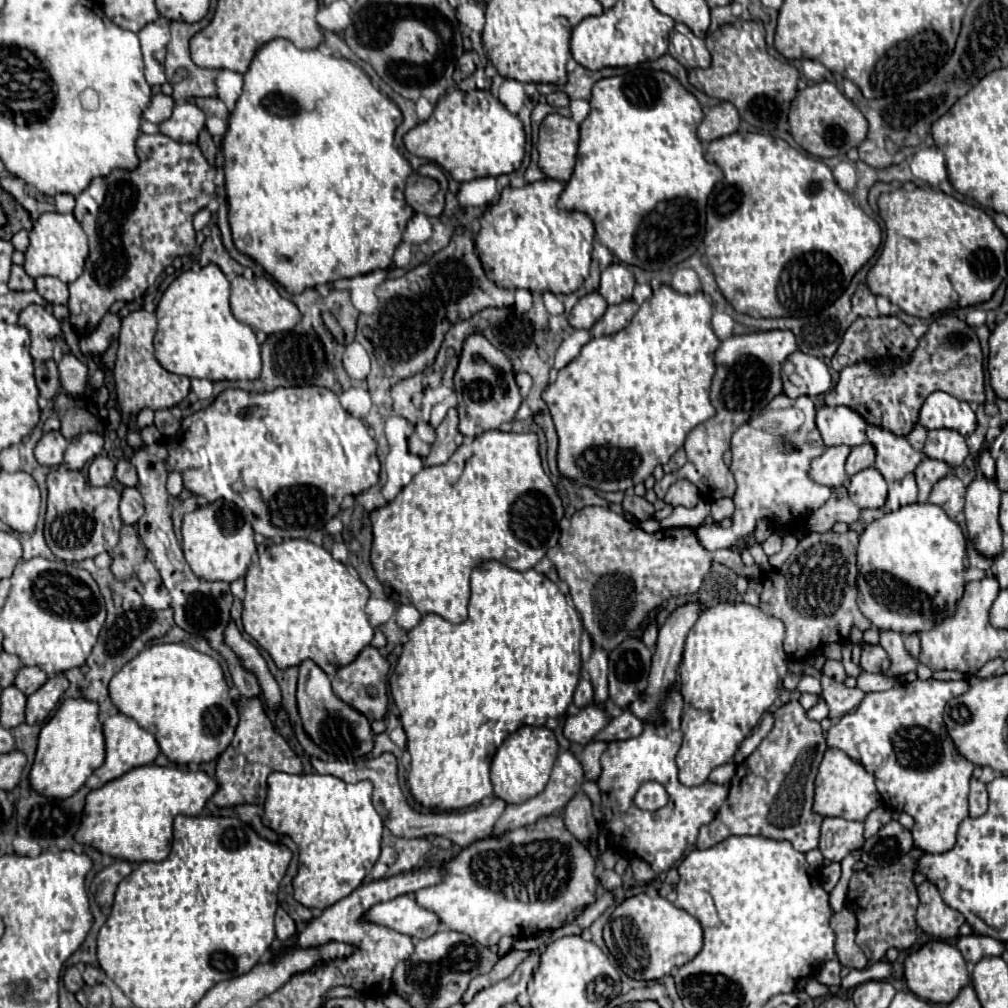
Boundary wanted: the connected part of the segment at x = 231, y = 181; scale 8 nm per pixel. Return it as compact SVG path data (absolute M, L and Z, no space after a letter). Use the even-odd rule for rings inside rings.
M273 39L265 43L255 53L247 73L243 75L243 81L245 81L243 93L229 115L229 125L221 139L221 153L225 157L223 171L225 171L225 189L227 189L227 203L229 203L229 225L231 225L231 235L233 235L233 243L237 251L243 255L249 255L253 261L263 265L263 269L277 283L281 283L289 293L295 293L295 295L307 287L333 283L343 277L357 277L357 275L371 273L375 269L389 269L393 263L393 253L403 239L405 225L413 217L413 209L409 209L409 205L403 199L405 179L411 173L411 165L393 145L395 129L403 119L399 107L385 95L381 95L377 87L373 87L371 79L359 65L343 57L325 55L319 49L309 49L309 51L297 49L291 41L285 41L285 39Z

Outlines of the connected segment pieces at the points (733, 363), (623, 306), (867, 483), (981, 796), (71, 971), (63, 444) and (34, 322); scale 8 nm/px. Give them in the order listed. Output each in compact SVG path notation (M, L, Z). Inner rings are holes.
M759 331L747 335L731 335L721 341L715 351L715 375L711 385L711 405L715 407L715 417L697 425L685 439L687 463L667 473L661 481L655 483L655 493L659 499L665 497L667 489L681 479L689 479L701 493L705 501L715 501L721 497L733 497L735 479L729 467L723 463L723 453L729 449L731 435L737 427L747 423L757 409L759 413L769 405L769 401L781 393L781 363L797 351L793 333L789 331Z
M633 299L623 301L619 305L609 305L605 315L591 327L591 335L601 337L601 335L611 335L611 333L621 331L633 319L637 309L639 305Z
M875 467L863 469L851 477L849 497L859 509L881 509L887 499L887 483Z
M973 779L971 785L971 793L969 793L969 815L971 817L979 817L983 815L987 809L987 793L985 793L985 785L977 783L977 779Z
M73 965L73 967L67 967L65 973L63 973L63 985L67 991L71 993L77 993L77 989L83 987L83 979L81 979L81 973L79 969Z
M49 431L45 433L37 447L35 447L35 459L41 465L49 465L49 467L59 467L63 463L63 453L67 449L67 441L59 431Z
M27 305L19 313L19 323L31 333L31 357L47 361L53 355L55 339L61 335L61 323L41 305Z

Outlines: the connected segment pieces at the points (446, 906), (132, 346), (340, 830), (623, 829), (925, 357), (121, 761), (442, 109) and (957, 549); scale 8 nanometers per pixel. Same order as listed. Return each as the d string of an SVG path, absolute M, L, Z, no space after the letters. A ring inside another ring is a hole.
M549 815L537 819L533 825L471 843L443 865L443 879L437 885L419 889L413 895L423 909L437 913L441 923L451 931L465 933L481 945L491 947L503 935L531 937L535 931L561 927L573 909L595 903L595 885L595 859L589 849L565 829L561 817Z
M145 309L133 311L123 319L121 333L119 333L119 351L115 361L115 387L117 387L117 401L125 415L135 415L141 409L169 409L183 401L191 389L189 377L173 375L165 371L159 361L153 355L153 337L155 337L157 321L155 313L149 313Z
M271 773L267 779L267 799L263 823L271 827L275 833L289 835L299 847L299 871L293 877L293 897L305 907L325 909L347 897L353 889L359 887L367 871L375 865L381 853L381 833L383 821L371 803L371 783L359 781L355 785L341 781L335 775L319 775L319 773Z
M673 683L659 707L659 723L643 721L643 733L627 741L613 741L607 745L601 755L601 775L597 779L601 791L601 811L603 811L603 829L607 829L613 849L625 849L635 853L639 859L645 859L655 873L667 871L675 861L683 857L697 841L701 825L707 825L715 819L719 807L725 803L727 787L707 781L699 787L685 787L677 779L675 755L683 741L681 731L681 713L683 697L679 683ZM645 781L657 781L669 793L665 807L655 813L641 811L633 805L633 795Z
M939 315L919 339L917 349L907 361L893 363L889 375L883 375L873 363L859 361L847 365L841 371L839 383L833 391L825 393L829 407L845 405L857 411L867 423L893 431L895 435L907 435L919 417L919 409L925 397L933 391L945 391L959 401L981 405L985 401L983 391L983 353L975 331L955 315Z
M121 713L107 717L103 721L103 735L105 735L105 763L95 771L95 775L101 779L101 783L109 783L135 767L149 765L159 755L159 745L155 741L155 737L149 731L141 729L133 719L121 715Z
M479 89L445 93L433 115L405 133L403 143L409 153L441 165L459 183L511 173L519 169L525 155L525 133L519 117L509 113L489 91Z
M913 503L885 513L865 527L857 549L857 605L877 627L921 633L947 613L965 589L965 537L939 505Z

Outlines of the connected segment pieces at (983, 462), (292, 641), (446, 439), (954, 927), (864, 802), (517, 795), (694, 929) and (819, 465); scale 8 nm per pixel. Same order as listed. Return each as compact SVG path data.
M983 451L983 453L981 453L981 457L979 457L979 467L981 467L981 471L983 471L983 475L985 475L987 479L993 479L993 477L995 477L995 461L993 461L993 457L989 455L989 451Z
M289 539L279 545L269 545L259 557L259 565L251 565L247 569L245 591L243 627L259 643L259 647L271 655L279 669L313 659L327 675L333 675L339 667L349 665L373 639L373 627L365 615L365 603L369 599L367 585L359 579L355 569L347 569L343 563L335 561L325 547L307 539Z
M451 407L447 417L443 419L443 423L437 427L437 439L431 445L431 453L425 459L427 465L441 465L453 455L453 451L457 449L457 445L455 445L455 435L459 433L457 425L459 425L457 409Z
M931 881L921 883L919 887L919 907L917 907L917 925L931 935L933 939L955 939L959 927L965 923L965 917L943 903L937 887Z
M827 749L815 779L815 797L813 811L821 817L841 817L847 821L865 821L865 817L879 807L881 795L875 787L875 777L865 771L863 765L849 759L839 749Z
M523 725L521 729L511 733L497 749L491 763L491 783L495 797L503 799L505 803L525 803L527 799L541 793L549 781L549 773L557 759L557 753L559 745L553 731L549 731L547 727Z
M645 893L625 899L615 907L605 925L603 939L617 959L619 967L633 979L661 979L673 969L691 961L703 947L703 931L699 921L687 911L675 907L663 897L649 897Z
M845 445L841 447L827 447L823 455L815 457L811 461L811 469L809 469L809 477L819 483L819 485L827 485L831 489L841 487L845 477L845 457L849 455L851 449L845 449Z

